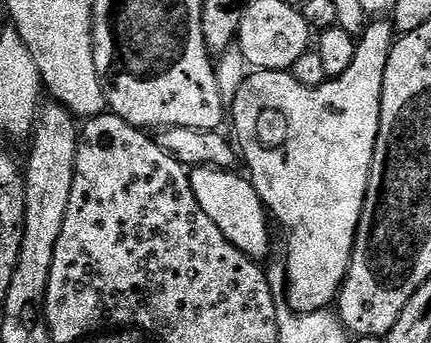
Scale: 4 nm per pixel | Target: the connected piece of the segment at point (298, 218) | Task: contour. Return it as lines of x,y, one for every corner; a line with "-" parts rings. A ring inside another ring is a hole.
371,21
368,22
367,28
363,30
363,34
358,36
357,46
355,49
355,56
353,57
353,65
349,65
349,69
345,69
345,73
341,73
339,79
328,79
326,83
323,83
320,87
306,87
301,85
291,75
290,70
285,71
264,71
262,69
255,69
250,72
245,81
245,85
241,85
241,89
237,89
237,97
229,104
229,119
235,122
235,135
237,140
238,150
241,152
241,159
247,162
246,174
249,176
253,186
257,189
257,193
261,197
264,207
267,208
270,218
274,220
276,224
280,223
281,226
287,230
287,259
285,258
285,270
287,273
287,285
285,288
285,301
291,306
292,311
296,311
298,315
304,315
305,313
317,313
318,311
328,310
338,300
339,290
343,288
343,282
347,276
347,270
351,264
351,250
355,247
355,234
359,228
359,222
361,221
361,213
363,212
363,206
365,205
365,197
367,196
367,186
369,185
369,177
371,176
371,166
373,165
373,153
375,152
375,146
377,145
377,133
379,132
379,122
381,121
381,93
383,92
383,82
385,81
385,65
389,65
389,53
397,38
396,32
393,30
392,24
387,21

